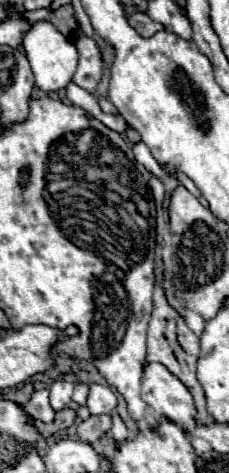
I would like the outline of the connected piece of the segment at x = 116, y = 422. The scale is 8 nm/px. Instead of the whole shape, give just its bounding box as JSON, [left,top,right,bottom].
[111,413,129,441]

